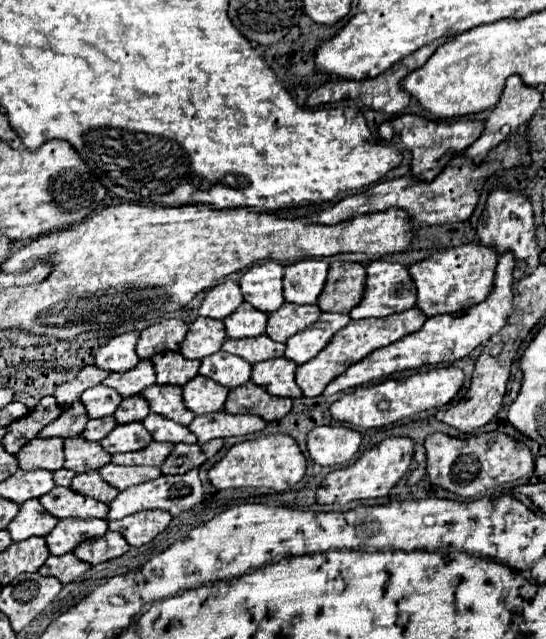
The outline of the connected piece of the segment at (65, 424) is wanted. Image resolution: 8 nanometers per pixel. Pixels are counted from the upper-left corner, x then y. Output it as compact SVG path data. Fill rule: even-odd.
M76 400L52 424L48 424L38 436L40 438L54 438L54 436L58 436L58 438L74 438L74 436L82 434L86 422L88 422L88 416L86 416L84 404L80 400Z

